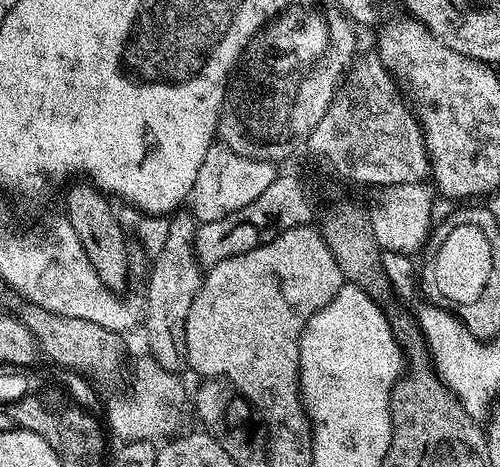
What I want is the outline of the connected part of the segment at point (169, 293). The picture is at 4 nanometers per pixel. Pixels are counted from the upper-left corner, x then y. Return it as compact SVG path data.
M176 211L171 214L166 245L154 257L156 266L148 277L148 297L146 296L146 308L143 310L142 329L148 332L151 360L158 362L168 373L179 374L180 368L185 368L186 365L186 315L190 315L190 303L194 303L194 295L198 295L202 280L202 266L196 260L192 246L197 224L191 212Z

